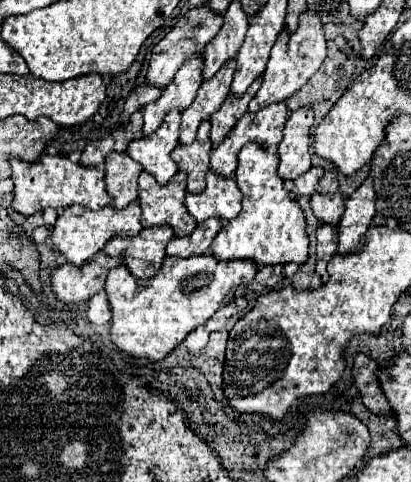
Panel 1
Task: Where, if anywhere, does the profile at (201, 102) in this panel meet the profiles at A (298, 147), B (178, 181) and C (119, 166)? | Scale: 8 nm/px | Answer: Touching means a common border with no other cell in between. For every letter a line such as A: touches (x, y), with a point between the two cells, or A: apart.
A: apart
B: apart
C: apart

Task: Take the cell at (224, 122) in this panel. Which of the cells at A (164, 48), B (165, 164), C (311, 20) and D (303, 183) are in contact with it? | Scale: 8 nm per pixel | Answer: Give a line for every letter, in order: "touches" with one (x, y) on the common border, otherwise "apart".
A: apart
B: apart
C: touches (249, 101)
D: apart

